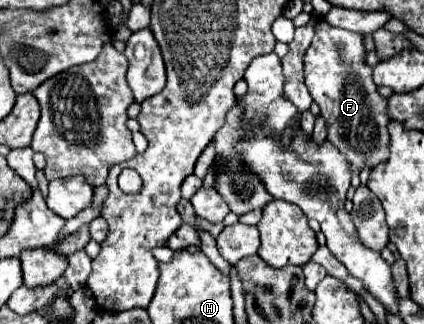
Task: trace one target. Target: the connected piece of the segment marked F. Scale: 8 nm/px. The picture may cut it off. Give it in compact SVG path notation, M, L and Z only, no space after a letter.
M324 19L316 23L310 49L304 55L304 77L310 95L320 105L320 115L328 127L328 141L346 157L352 175L362 169L374 169L390 155L388 99L378 93L372 81L372 67L366 63L364 37L340 27L328 25Z

